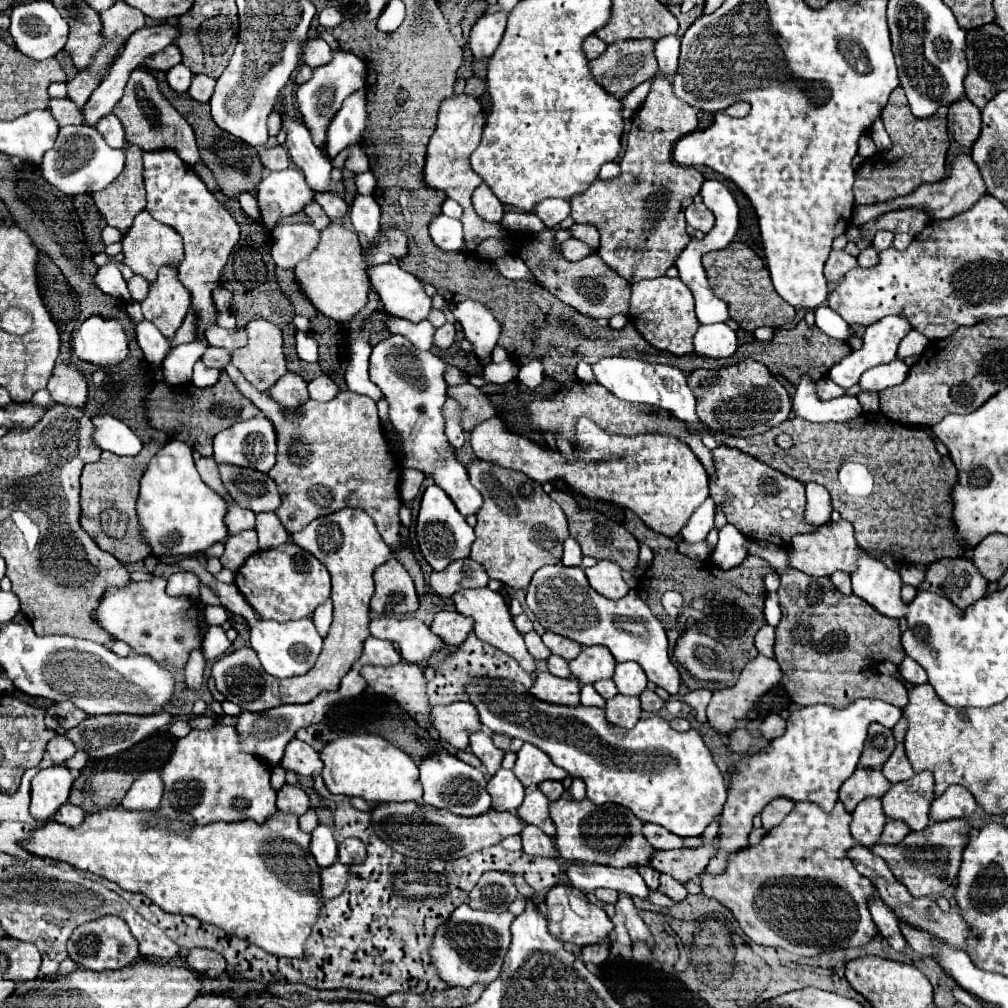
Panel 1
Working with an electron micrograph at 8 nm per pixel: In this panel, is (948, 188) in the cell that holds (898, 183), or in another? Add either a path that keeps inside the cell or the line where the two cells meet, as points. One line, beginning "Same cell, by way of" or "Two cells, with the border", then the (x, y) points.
Two cells, with the border (855, 207), (881, 204), (894, 198), (901, 198), (917, 190), (920, 184), (940, 182), (940, 180), (947, 177)

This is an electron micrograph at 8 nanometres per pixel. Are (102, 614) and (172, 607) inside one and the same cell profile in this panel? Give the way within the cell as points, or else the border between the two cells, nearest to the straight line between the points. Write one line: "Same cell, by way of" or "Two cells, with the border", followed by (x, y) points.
Same cell, by way of (137, 612)

